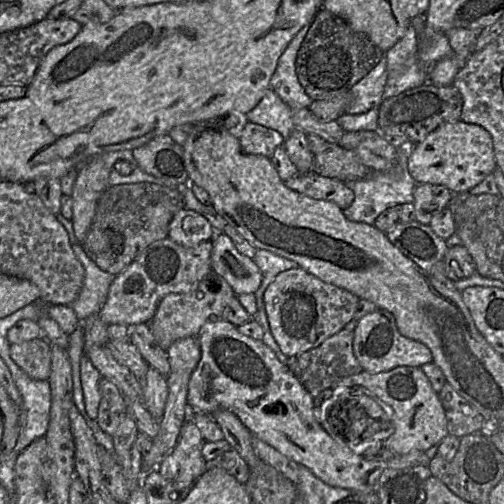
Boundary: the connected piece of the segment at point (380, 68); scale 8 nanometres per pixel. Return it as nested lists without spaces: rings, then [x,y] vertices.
[[[382,56],[380,62],[349,90],[352,97],[346,114],[356,115],[377,108],[383,100],[386,81],[387,68]]]

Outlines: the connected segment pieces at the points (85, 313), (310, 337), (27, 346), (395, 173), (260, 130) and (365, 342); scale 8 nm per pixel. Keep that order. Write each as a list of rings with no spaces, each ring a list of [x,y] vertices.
[[[62,215],[55,216],[68,232],[73,252],[84,268],[84,278],[81,290],[76,300],[72,303],[72,309],[78,319],[83,321],[89,316],[97,315],[103,308],[107,299],[110,284],[114,276],[101,270],[84,252],[81,243],[77,240],[71,220]]]
[[[300,267],[279,273],[263,295],[271,334],[287,357],[316,348],[343,330],[353,319],[359,301],[353,293],[326,283]]]
[[[43,338],[10,345],[13,361],[32,379],[48,381],[51,374],[51,343]]]
[[[411,145],[397,149],[397,163],[388,171],[372,172],[360,180],[349,181],[345,184],[354,192],[355,198],[351,206],[343,210],[345,217],[353,222],[363,222],[373,225],[376,218],[388,207],[413,203],[414,190],[418,183],[409,174],[407,162]]]
[[[252,122],[243,125],[238,139],[244,153],[261,155],[269,159],[285,141],[280,132]]]
[[[377,310],[365,315],[353,331],[353,352],[365,371],[380,373],[401,366],[421,367],[433,363],[431,350],[423,343],[403,336],[392,313]]]

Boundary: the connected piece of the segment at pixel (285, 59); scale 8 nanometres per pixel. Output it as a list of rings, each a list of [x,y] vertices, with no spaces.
[[[307,23],[288,44],[270,80],[270,89],[275,91],[292,110],[308,108],[315,102],[305,93],[296,73],[297,54],[309,26],[310,23]]]

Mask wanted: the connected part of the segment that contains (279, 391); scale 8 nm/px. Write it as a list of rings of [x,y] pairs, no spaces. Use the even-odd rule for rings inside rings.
[[[218,318],[208,321],[201,328],[200,332],[195,338],[199,343],[201,358],[196,368],[192,372],[188,383],[187,401],[193,413],[204,413],[208,415],[213,415],[216,411],[220,409],[229,410],[241,420],[241,422],[249,430],[253,437],[257,437],[258,439],[269,444],[281,454],[285,455],[294,462],[307,467],[314,473],[315,476],[320,478],[326,484],[334,487],[349,489],[353,493],[378,493],[381,475],[387,469],[388,463],[390,463],[395,458],[388,461],[370,461],[363,456],[366,455],[366,452],[358,453],[355,451],[355,446],[357,446],[359,442],[363,442],[363,439],[358,439],[357,436],[354,438],[356,439],[355,441],[351,441],[351,432],[352,427],[354,426],[354,416],[357,414],[361,414],[363,408],[357,406],[358,410],[352,410],[351,413],[346,412],[346,414],[344,414],[343,411],[340,412],[338,416],[333,416],[332,413],[329,412],[328,415],[324,415],[321,412],[320,407],[314,407],[314,397],[302,386],[299,380],[293,375],[293,373],[288,369],[288,367],[280,361],[277,354],[269,346],[267,346],[262,340],[255,340],[251,337],[243,335],[239,332],[238,328],[235,325],[224,319]]]

